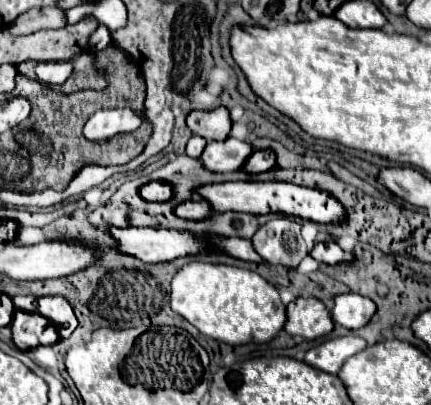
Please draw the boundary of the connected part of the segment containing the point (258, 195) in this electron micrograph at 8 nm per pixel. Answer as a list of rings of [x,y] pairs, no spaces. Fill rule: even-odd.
[[[225,182],[225,184],[207,184],[195,190],[201,198],[205,198],[215,212],[249,212],[249,214],[287,214],[303,220],[319,222],[319,224],[341,224],[347,220],[347,210],[337,198],[331,198],[325,190],[305,188],[291,182]]]

